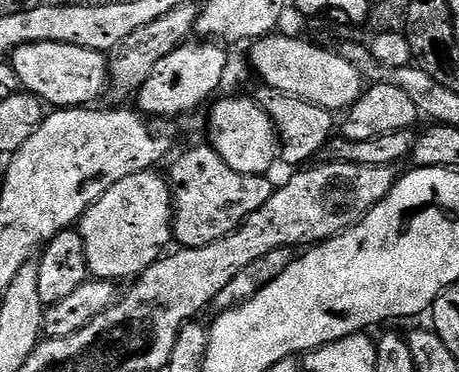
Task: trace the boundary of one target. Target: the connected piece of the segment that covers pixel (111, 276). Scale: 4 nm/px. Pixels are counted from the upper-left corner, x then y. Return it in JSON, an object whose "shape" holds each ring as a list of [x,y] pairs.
{"shape":[[[158,171],[128,175],[116,187],[108,187],[80,222],[89,276],[115,283],[121,283],[125,277],[141,277],[153,261],[163,256],[165,249],[162,248],[171,244],[173,215],[169,180]]]}

